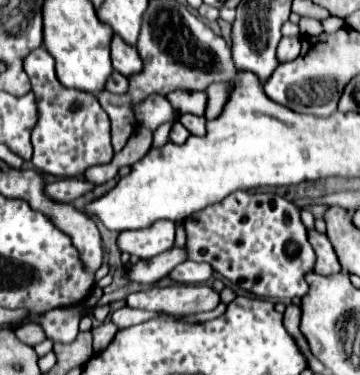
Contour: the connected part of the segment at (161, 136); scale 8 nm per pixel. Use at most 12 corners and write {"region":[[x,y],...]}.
{"region":[[173,123],[162,124],[153,133],[153,148],[161,148],[169,140]]}

